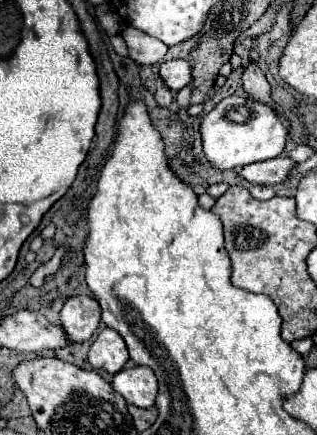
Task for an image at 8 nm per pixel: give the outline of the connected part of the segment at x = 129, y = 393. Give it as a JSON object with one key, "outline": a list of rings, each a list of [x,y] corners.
{"outline":[[[132,367],[122,369],[114,375],[112,387],[120,393],[130,405],[136,407],[150,407],[154,405],[158,393],[158,381],[150,367]]]}

